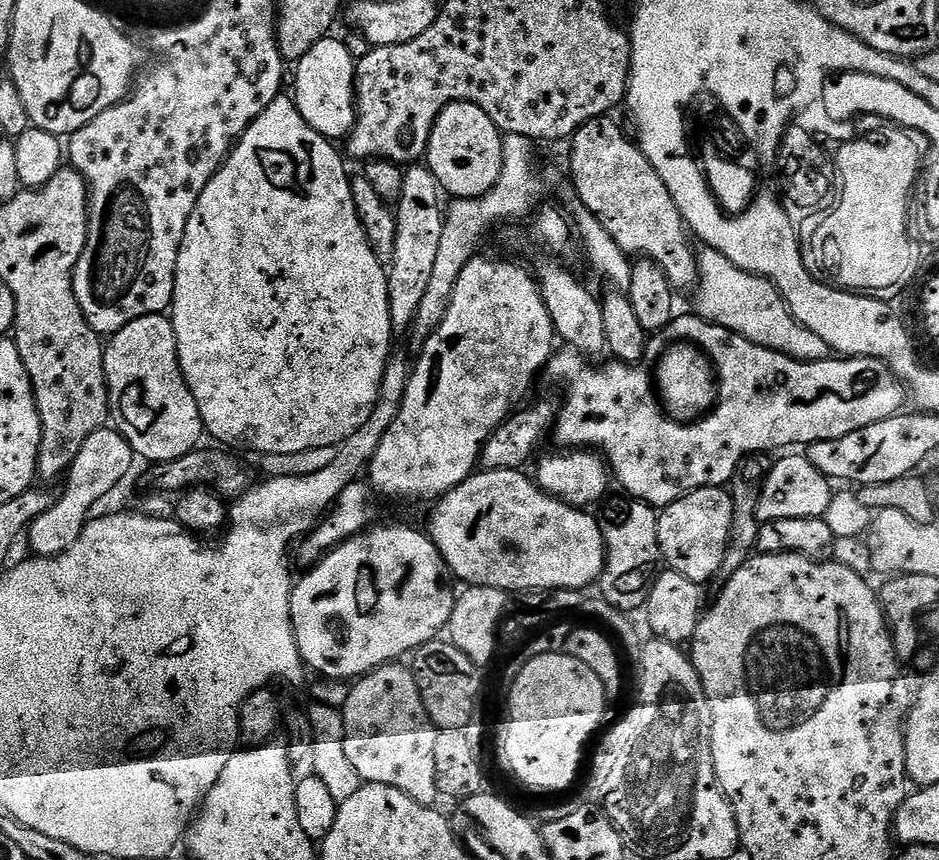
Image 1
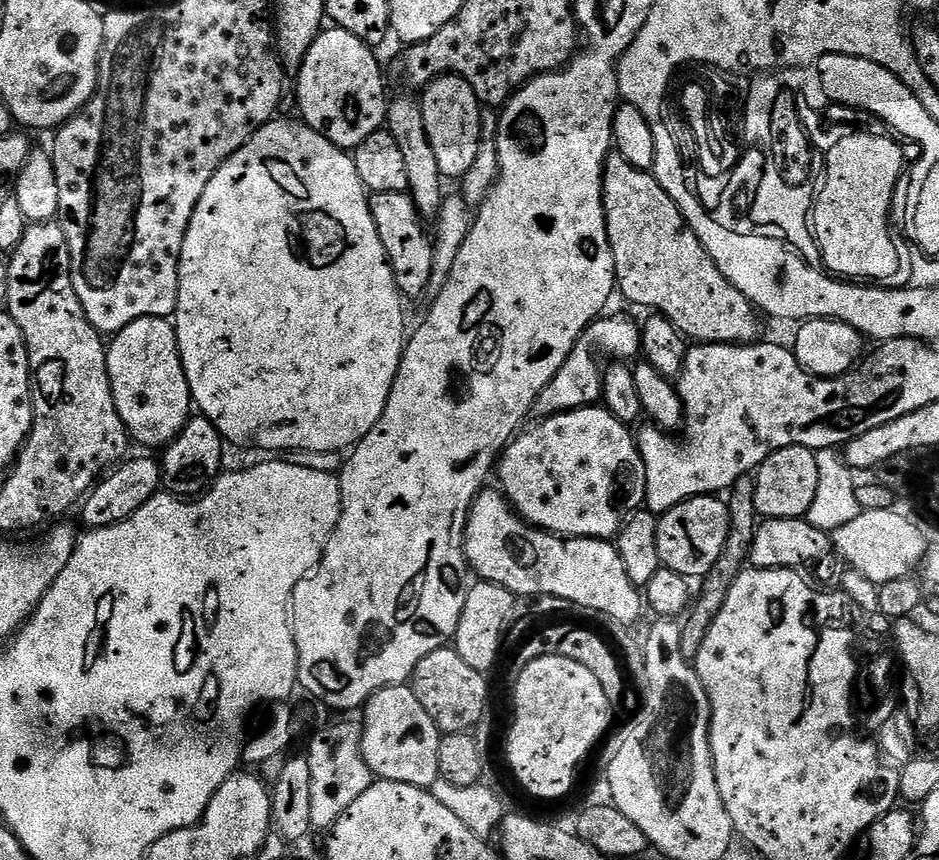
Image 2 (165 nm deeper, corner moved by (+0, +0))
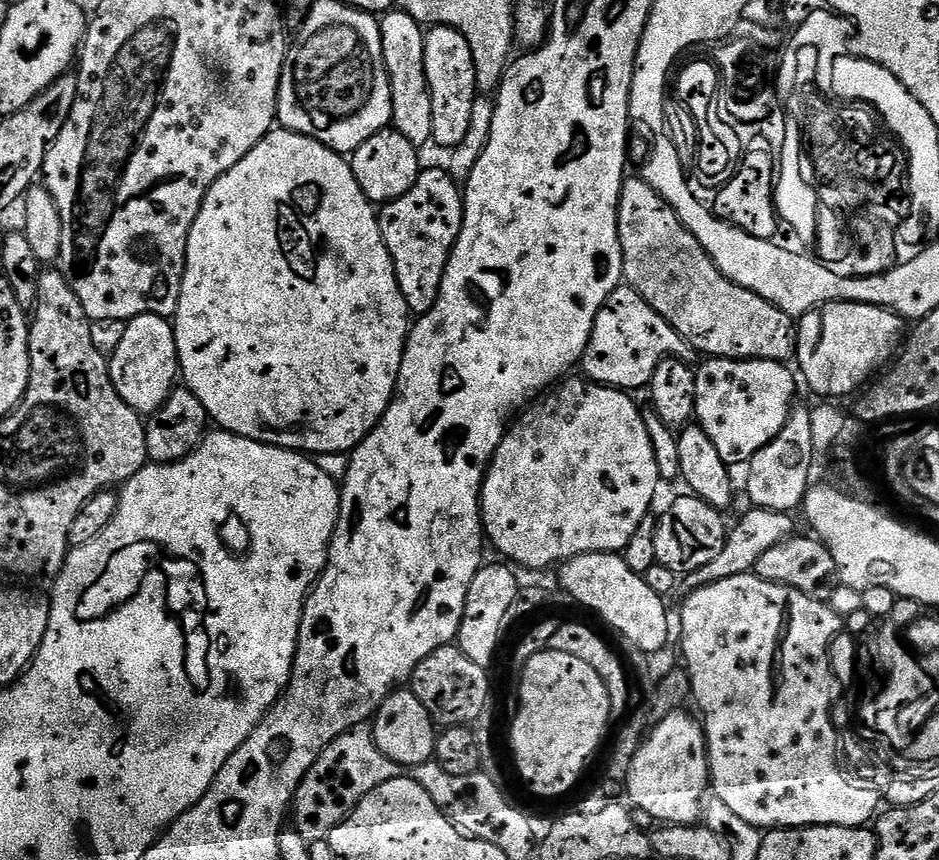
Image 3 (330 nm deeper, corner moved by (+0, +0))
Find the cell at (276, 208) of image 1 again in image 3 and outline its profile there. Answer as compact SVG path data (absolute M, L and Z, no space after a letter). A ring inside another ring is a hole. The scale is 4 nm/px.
M280 126L269 132L266 138L262 138L262 142L258 142L258 146L254 146L254 150L250 150L250 154L246 154L246 158L242 158L242 162L238 162L238 166L234 166L226 174L222 174L216 179L208 187L206 198L198 210L198 218L194 218L194 226L190 226L188 245L186 246L186 266L184 267L182 290L180 291L174 317L174 327L176 330L176 353L180 359L179 375L182 377L186 387L198 398L198 402L202 402L202 406L206 406L209 421L217 429L233 432L236 436L257 440L263 444L273 444L279 448L288 448L292 452L305 454L319 454L322 452L348 454L351 453L353 448L363 442L376 428L377 422L386 414L386 410L392 401L392 395L396 392L398 370L402 366L404 348L408 345L410 313L406 306L406 298L402 298L402 290L398 286L398 278L394 270L394 262L390 258L390 250L386 250L386 242L382 238L377 209L366 198L366 194L362 194L362 186L358 186L358 182L354 178L351 163L341 153L335 152L332 148L327 148L322 142L318 142L309 136L304 136L301 132L290 132L287 128Z

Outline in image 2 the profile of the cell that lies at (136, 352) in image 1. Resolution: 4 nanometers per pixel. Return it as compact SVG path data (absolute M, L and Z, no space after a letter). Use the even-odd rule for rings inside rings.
M147 316L130 322L120 332L111 337L107 345L108 377L114 394L114 406L128 428L128 435L133 441L145 444L148 448L163 449L186 426L193 415L194 405L190 386L186 382L186 374L182 366L182 358L178 350L178 338L171 319L163 316Z

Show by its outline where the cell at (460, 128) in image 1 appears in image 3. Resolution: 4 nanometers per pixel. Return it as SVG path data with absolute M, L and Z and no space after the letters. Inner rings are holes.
M432 26L424 37L424 57L426 58L426 78L430 86L432 99L432 138L431 143L440 148L451 150L466 138L466 130L470 130L470 113L474 110L474 102L478 95L476 87L476 67L470 50L470 42L456 28Z

